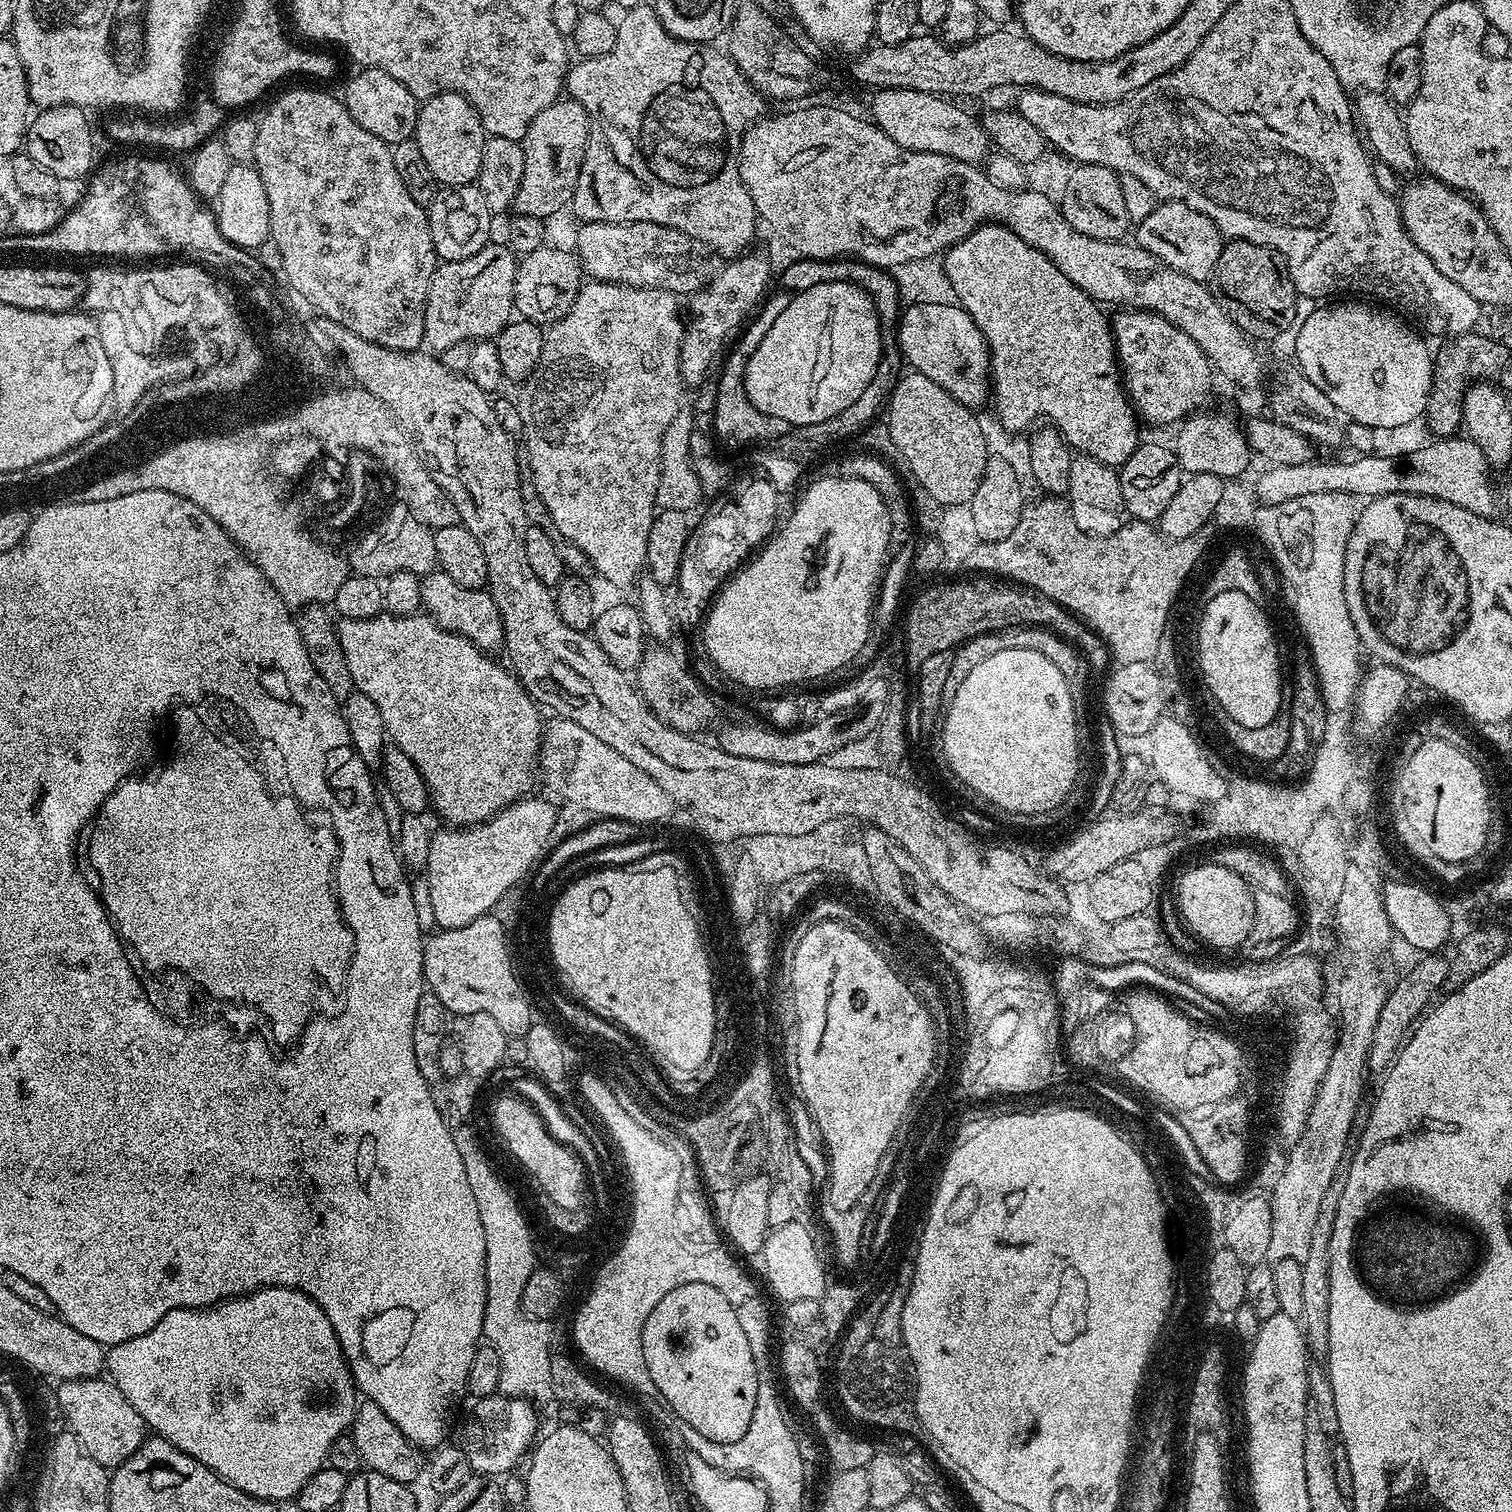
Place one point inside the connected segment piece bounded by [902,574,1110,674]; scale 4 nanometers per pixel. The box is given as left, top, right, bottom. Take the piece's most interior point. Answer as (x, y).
(942, 617)

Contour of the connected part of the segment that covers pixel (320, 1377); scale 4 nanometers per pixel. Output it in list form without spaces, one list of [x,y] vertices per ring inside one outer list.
[[[260,1288],[249,1292],[247,1296],[238,1296],[212,1304],[208,1308],[175,1308],[167,1312],[163,1318],[146,1334],[138,1338],[130,1338],[121,1344],[111,1345],[106,1352],[106,1372],[113,1384],[126,1394],[126,1402],[138,1410],[145,1425],[155,1435],[168,1440],[178,1450],[190,1454],[202,1466],[214,1470],[218,1478],[230,1482],[238,1490],[250,1494],[259,1500],[291,1501],[302,1486],[310,1480],[319,1468],[325,1467],[329,1459],[332,1443],[345,1435],[352,1425],[358,1403],[358,1389],[348,1371],[348,1363],[344,1361],[344,1352],[340,1349],[338,1338],[334,1334],[334,1326],[330,1326],[330,1318],[305,1292],[296,1288]]]

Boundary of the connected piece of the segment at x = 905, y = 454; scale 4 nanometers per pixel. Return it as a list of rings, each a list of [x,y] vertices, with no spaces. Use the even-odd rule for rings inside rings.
[[[908,370],[893,383],[886,401],[886,416],[887,412],[888,436],[922,486],[945,506],[971,502],[990,455],[984,428],[976,417],[979,415],[942,390],[938,382],[930,382],[926,374],[915,370]]]

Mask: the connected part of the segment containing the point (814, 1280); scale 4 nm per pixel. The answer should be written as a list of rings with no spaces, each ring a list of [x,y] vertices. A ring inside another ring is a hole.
[[[799,1219],[790,1221],[786,1226],[778,1226],[769,1231],[762,1259],[764,1259],[764,1276],[768,1279],[771,1295],[777,1301],[787,1302],[794,1299],[820,1300],[829,1277],[820,1265],[820,1252],[816,1249],[816,1240],[806,1225]]]

